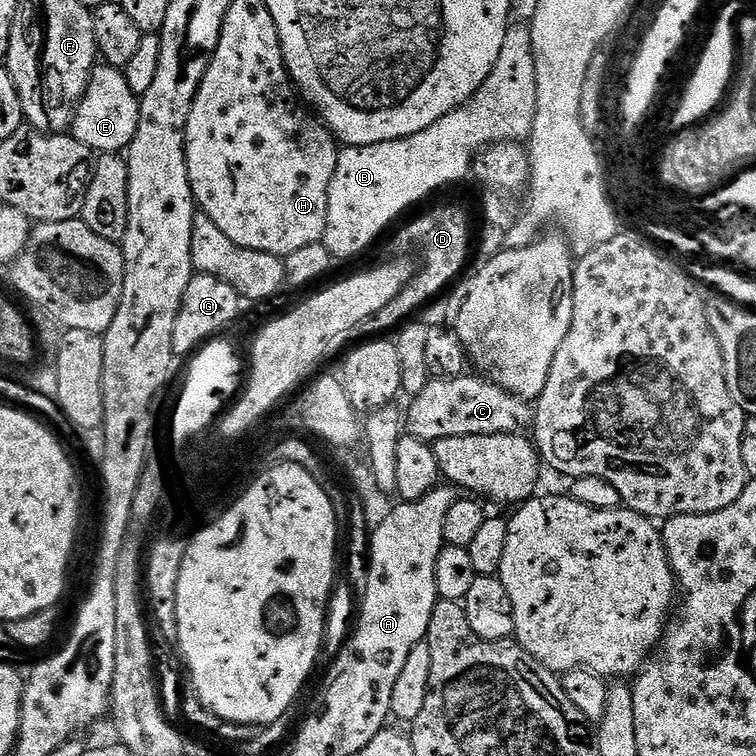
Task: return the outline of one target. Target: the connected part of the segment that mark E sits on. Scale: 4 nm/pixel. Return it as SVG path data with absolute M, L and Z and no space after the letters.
M98 64L91 72L91 80L88 83L87 90L80 99L74 112L76 120L76 134L80 144L85 151L97 155L117 155L123 153L131 144L136 132L136 126L139 118L139 99L126 86L126 80L121 69L113 68L105 64Z

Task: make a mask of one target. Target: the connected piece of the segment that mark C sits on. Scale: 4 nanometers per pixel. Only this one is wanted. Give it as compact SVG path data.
M463 374L455 379L431 379L421 394L409 403L410 410L408 414L406 412L404 420L407 433L432 444L448 437L521 435L531 429L535 413L525 401L502 391L491 381L478 376L473 377Z

